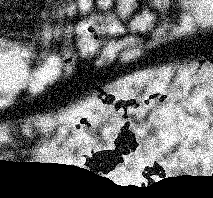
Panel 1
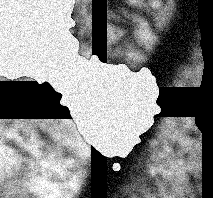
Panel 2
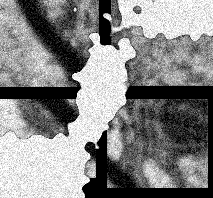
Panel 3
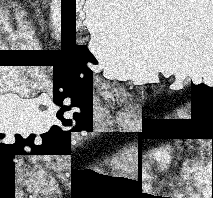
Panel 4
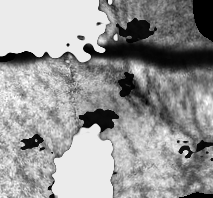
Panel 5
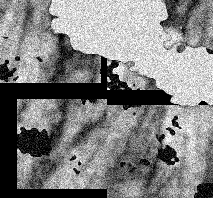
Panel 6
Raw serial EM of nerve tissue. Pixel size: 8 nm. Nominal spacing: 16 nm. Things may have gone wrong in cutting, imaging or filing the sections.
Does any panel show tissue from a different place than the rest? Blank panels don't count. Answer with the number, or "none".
6

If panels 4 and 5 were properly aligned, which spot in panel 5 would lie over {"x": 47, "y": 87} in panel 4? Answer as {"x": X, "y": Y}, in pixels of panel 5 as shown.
{"x": 44, "y": 70}

